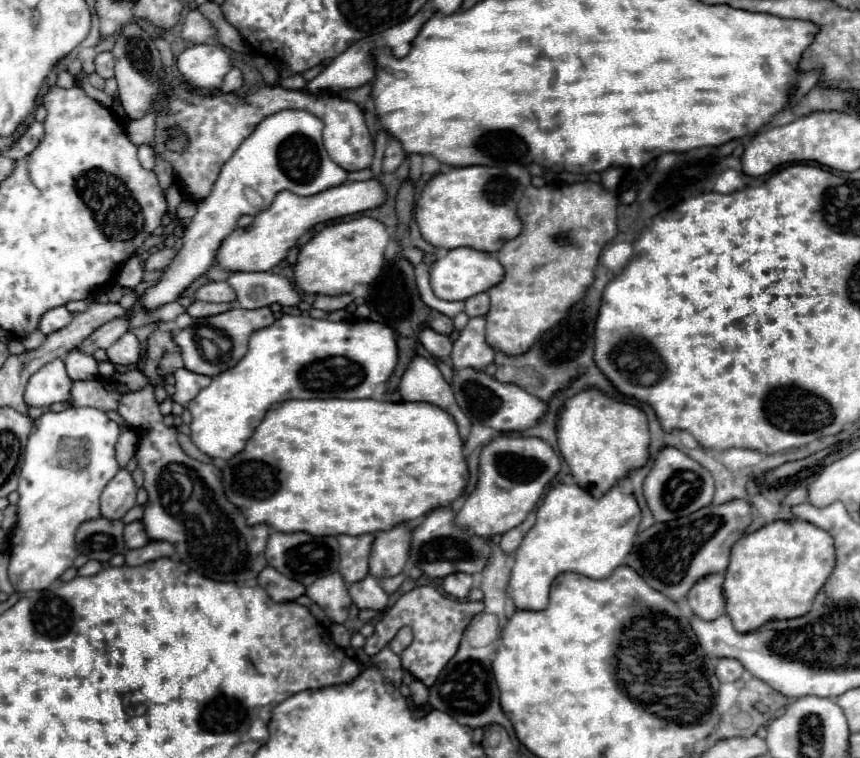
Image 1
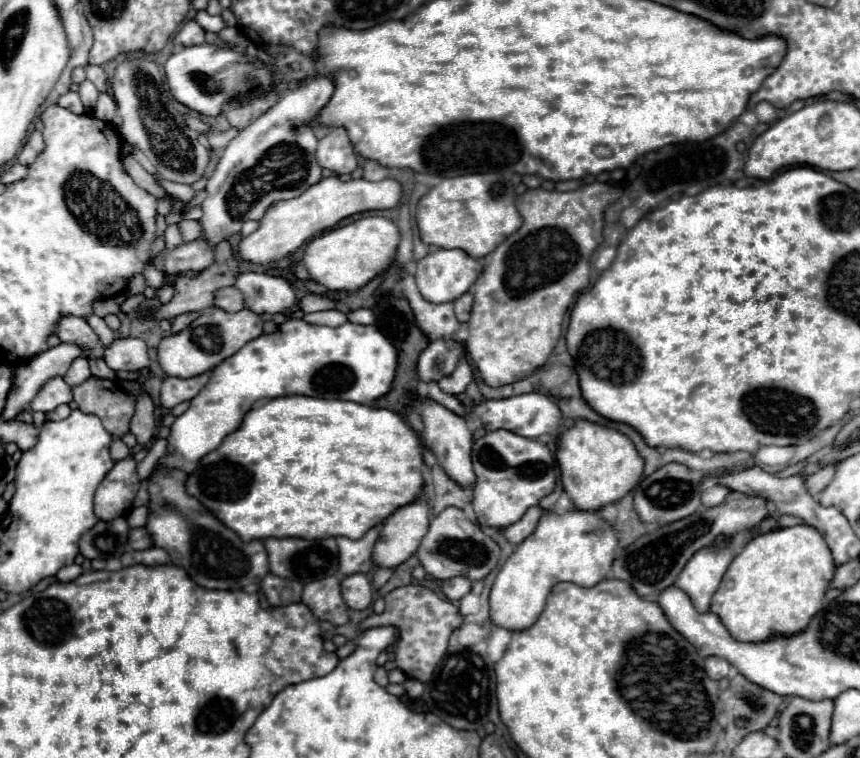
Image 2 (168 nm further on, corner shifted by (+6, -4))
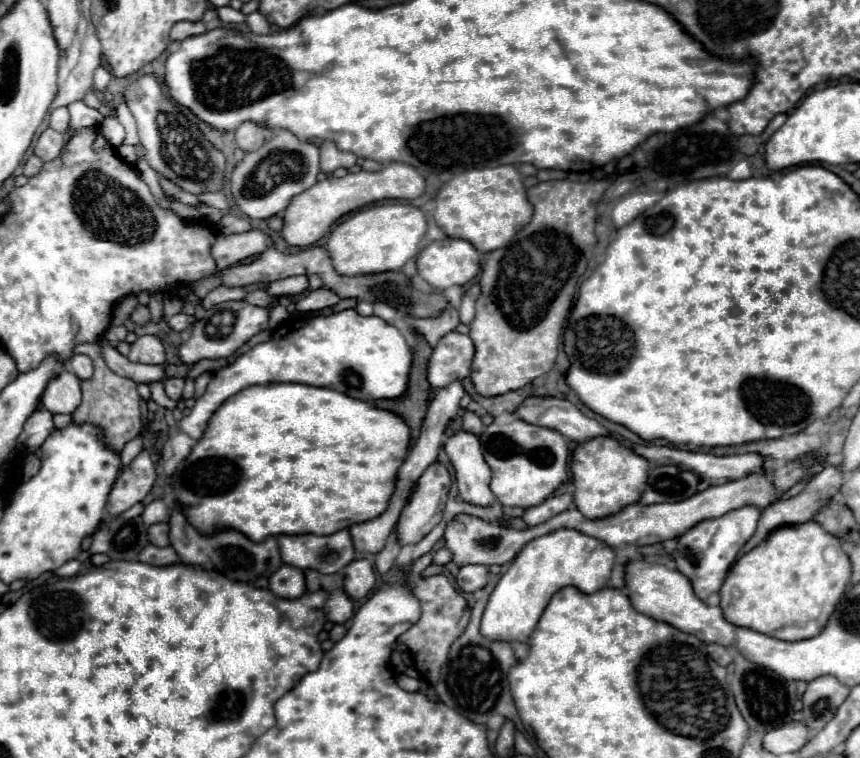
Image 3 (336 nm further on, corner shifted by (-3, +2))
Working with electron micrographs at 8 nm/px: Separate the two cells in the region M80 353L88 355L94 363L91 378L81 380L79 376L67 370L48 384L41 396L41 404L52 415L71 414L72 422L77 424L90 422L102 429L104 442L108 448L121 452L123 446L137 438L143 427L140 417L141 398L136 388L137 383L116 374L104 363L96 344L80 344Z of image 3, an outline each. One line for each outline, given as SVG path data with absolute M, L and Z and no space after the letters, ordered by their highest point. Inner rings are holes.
M80 344L80 353L88 355L94 363L94 373L91 378L81 380L82 403L72 412L72 422L77 424L90 422L102 429L104 442L108 448L121 452L123 446L137 438L143 427L140 417L141 398L136 388L137 383L129 378L116 374L104 363L96 344Z
M69 370L56 376L41 396L41 404L52 415L72 415L81 403L81 379Z

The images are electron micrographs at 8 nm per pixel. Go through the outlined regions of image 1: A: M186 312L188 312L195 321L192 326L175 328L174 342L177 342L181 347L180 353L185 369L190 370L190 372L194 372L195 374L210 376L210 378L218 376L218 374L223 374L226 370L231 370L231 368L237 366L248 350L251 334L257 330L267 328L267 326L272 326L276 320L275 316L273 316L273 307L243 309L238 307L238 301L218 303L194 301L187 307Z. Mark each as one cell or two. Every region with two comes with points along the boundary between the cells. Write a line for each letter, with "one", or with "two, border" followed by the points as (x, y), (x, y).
A: two, border (237, 307), (231, 307), (220, 313), (195, 320)

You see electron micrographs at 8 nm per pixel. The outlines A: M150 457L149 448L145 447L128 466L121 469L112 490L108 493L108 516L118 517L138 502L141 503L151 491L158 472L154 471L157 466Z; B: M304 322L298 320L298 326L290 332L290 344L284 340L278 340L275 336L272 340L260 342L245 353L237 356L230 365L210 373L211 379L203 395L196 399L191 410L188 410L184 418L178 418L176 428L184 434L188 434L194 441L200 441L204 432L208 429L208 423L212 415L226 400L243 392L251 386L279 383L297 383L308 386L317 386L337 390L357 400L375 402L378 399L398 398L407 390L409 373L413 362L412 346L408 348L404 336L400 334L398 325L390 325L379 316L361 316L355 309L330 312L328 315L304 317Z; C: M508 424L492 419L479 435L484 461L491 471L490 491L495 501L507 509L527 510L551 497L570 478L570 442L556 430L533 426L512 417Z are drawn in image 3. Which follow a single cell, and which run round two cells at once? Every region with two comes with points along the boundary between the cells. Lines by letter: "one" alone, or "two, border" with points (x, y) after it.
A: one
B: one
C: one

